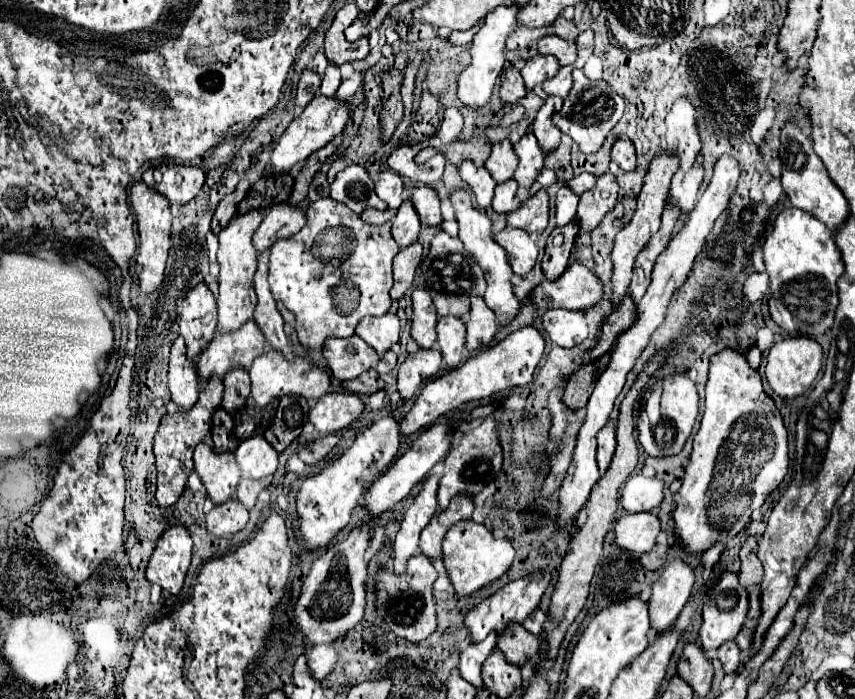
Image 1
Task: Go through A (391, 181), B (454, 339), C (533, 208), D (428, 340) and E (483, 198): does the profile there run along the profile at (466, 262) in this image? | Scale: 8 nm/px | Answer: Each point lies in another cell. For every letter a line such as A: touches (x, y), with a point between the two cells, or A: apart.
A: apart
B: touches (452, 315)
C: apart
D: touches (432, 300)
E: apart

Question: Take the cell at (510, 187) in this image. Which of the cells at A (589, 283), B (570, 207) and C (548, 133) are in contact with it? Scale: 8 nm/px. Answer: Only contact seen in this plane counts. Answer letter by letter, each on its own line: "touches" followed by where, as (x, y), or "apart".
A: apart
B: apart
C: apart

